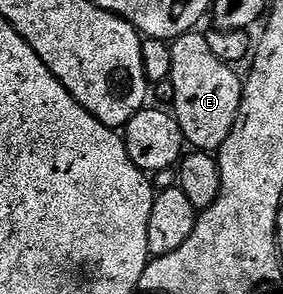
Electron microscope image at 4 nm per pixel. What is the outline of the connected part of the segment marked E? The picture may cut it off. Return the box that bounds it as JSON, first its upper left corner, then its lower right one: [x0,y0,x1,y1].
[170,31,243,152]

